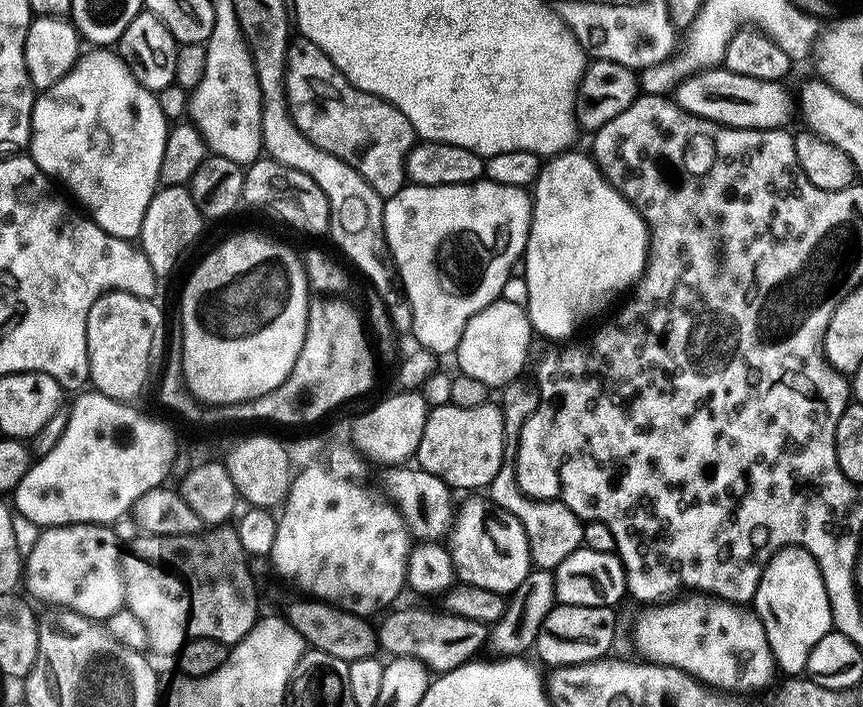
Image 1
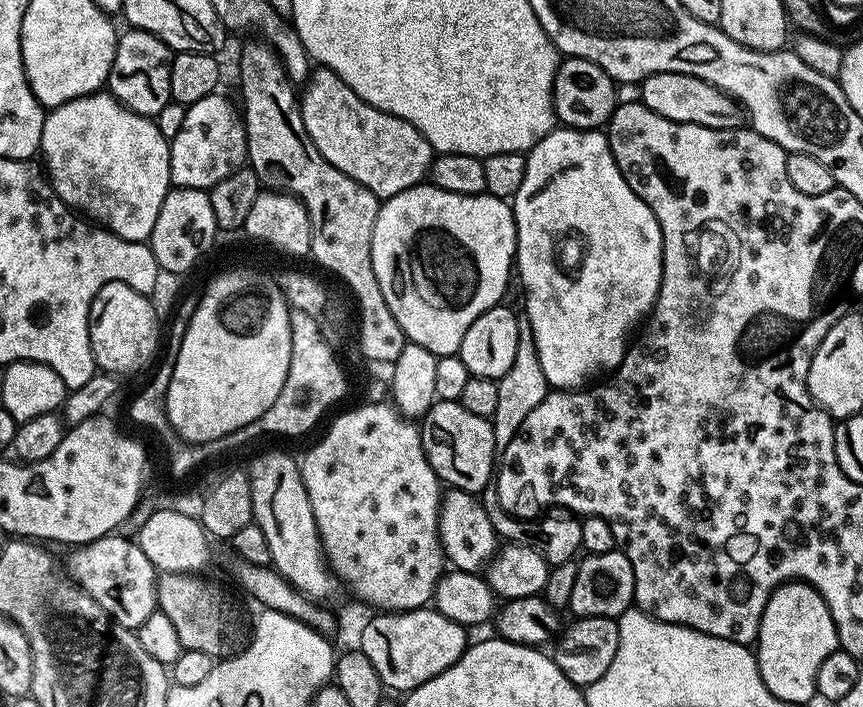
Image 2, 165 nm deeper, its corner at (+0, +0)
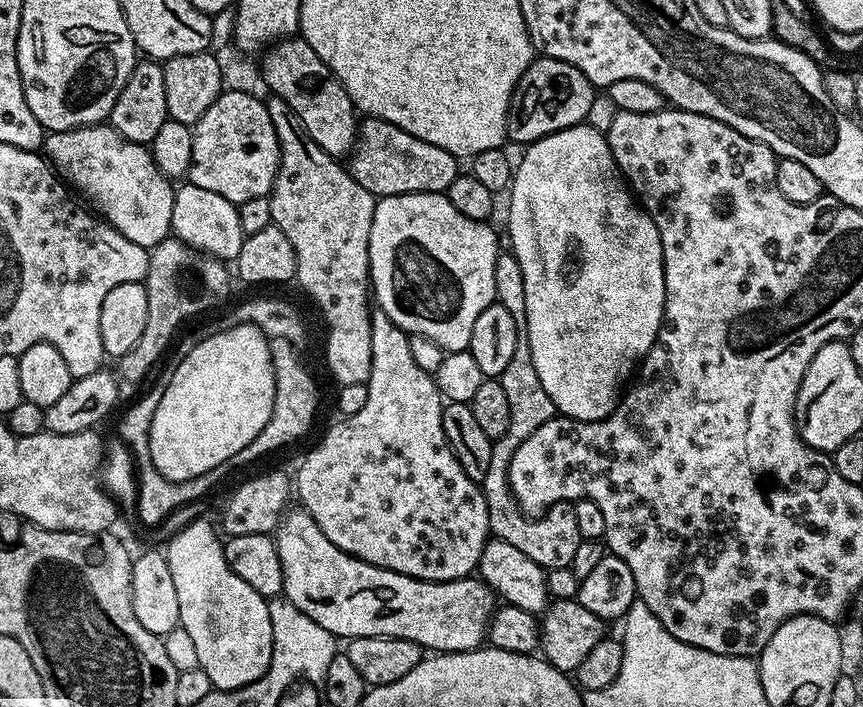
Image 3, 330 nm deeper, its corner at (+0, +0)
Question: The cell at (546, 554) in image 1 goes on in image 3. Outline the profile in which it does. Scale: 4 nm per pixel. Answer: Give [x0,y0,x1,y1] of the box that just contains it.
[482,251,581,570]

